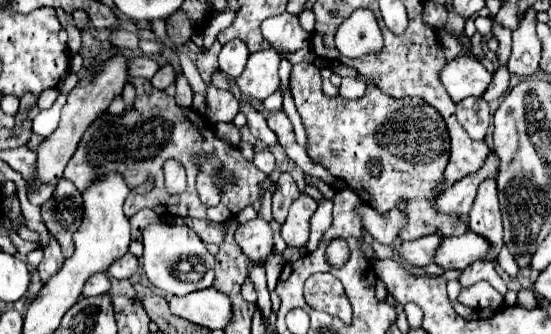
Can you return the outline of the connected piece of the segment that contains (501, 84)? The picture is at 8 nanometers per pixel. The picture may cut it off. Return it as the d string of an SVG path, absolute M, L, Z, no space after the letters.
M500 66L496 72L494 72L494 78L492 78L492 84L490 88L484 92L484 100L486 102L492 102L492 100L498 100L502 98L502 94L508 90L508 80L510 80L510 72L506 66Z

